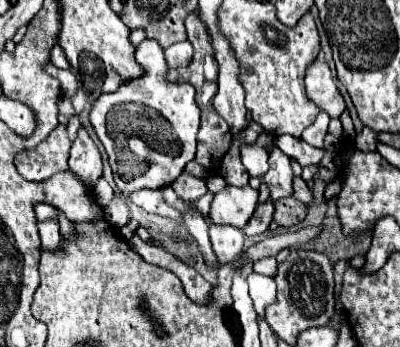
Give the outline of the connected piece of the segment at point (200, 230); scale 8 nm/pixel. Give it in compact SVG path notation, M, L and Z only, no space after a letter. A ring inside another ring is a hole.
M185 215L185 225L189 229L189 233L195 237L197 245L199 245L199 251L207 263L209 269L217 269L219 263L217 263L217 257L213 255L213 249L211 249L211 243L209 243L209 225L205 221L205 217L201 215Z

